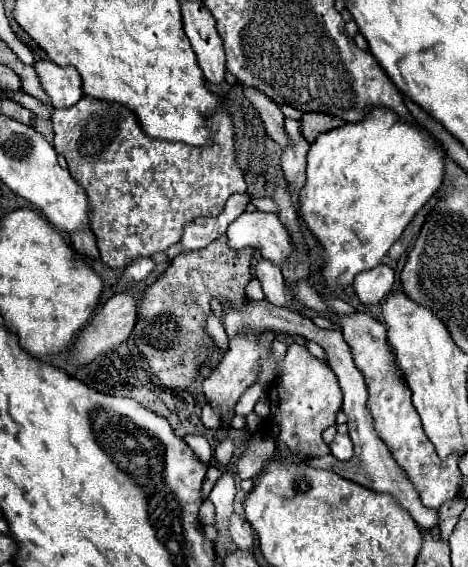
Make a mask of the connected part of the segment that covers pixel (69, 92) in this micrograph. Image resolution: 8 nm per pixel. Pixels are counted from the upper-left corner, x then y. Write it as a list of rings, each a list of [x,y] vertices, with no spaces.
[[[36,61],[36,75],[56,109],[68,109],[82,99],[82,79],[74,67],[58,67],[52,61]]]

